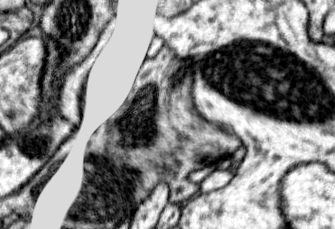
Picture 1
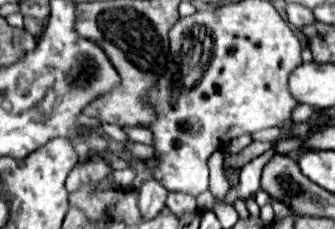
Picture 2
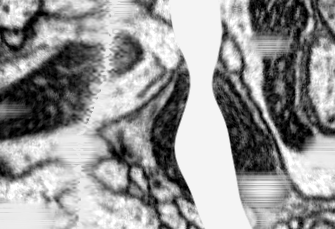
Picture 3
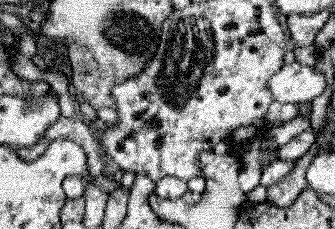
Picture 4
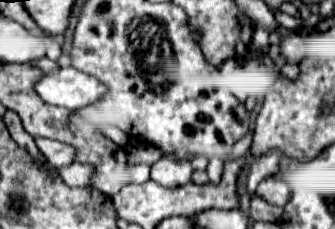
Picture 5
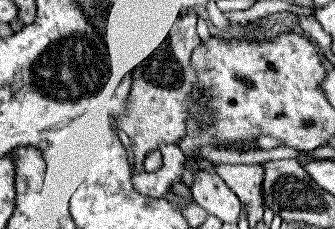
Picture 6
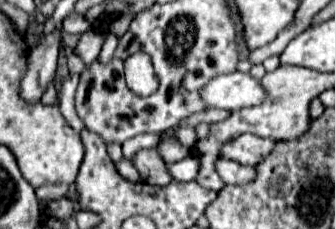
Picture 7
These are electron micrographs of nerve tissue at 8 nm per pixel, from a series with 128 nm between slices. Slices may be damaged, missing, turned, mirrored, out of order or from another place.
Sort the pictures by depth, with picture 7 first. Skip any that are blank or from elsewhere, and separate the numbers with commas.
7, 5, 4, 2, 6, 1, 3

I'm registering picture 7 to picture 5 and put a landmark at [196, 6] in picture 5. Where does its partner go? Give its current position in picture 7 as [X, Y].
[138, 6]

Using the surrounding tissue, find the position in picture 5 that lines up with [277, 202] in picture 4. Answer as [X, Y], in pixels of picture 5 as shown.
[57, 202]

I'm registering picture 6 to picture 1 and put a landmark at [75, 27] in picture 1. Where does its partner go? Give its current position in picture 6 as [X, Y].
[258, 38]

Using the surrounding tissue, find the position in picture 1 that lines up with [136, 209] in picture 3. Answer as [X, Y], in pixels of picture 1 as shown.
[192, 219]

